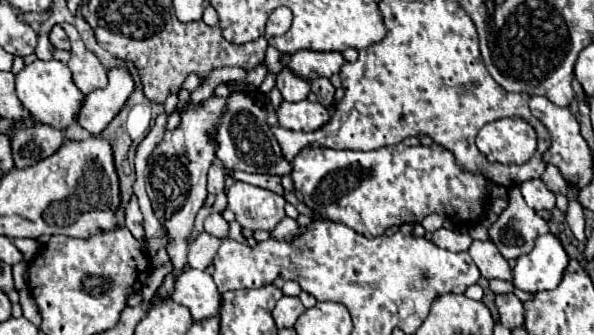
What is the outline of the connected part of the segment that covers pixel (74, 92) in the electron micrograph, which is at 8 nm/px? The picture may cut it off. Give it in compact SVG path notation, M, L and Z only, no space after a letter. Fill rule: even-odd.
M36 59L34 63L26 65L16 75L16 95L22 101L22 105L30 111L32 117L36 117L40 123L52 125L60 131L64 131L76 123L76 115L78 115L80 103L84 99L82 91L72 81L72 73L70 73L68 65L54 61L54 59L52 61Z

